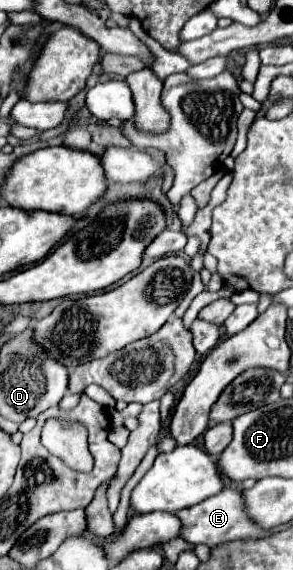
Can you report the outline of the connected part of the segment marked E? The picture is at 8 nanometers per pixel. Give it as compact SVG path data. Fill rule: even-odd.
M222 489L218 495L208 497L208 499L204 499L204 501L198 503L198 505L192 505L192 507L186 507L186 509L176 511L176 517L178 517L180 523L182 523L180 537L182 537L186 543L190 543L190 545L200 545L200 543L202 543L202 545L208 545L210 549L214 549L214 547L218 547L218 545L222 545L222 543L238 541L238 539L264 539L266 535L270 535L270 533L266 533L266 531L260 531L256 525L252 525L252 521L244 515L242 493L236 491L236 489Z

